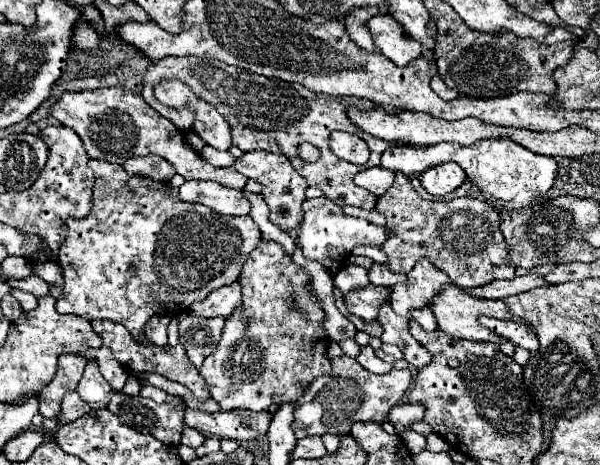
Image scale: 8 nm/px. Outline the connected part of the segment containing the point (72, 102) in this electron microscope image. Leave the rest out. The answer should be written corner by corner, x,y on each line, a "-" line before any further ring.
125,88
63,92
51,112
63,126
69,126
79,134
91,158
123,164
131,156
157,154
169,160
185,180
213,180
237,190
243,190
247,184
247,178
235,168
215,168
201,160
199,154
183,142
183,132
179,132
167,118
159,116
159,112
155,112
141,96
127,92

